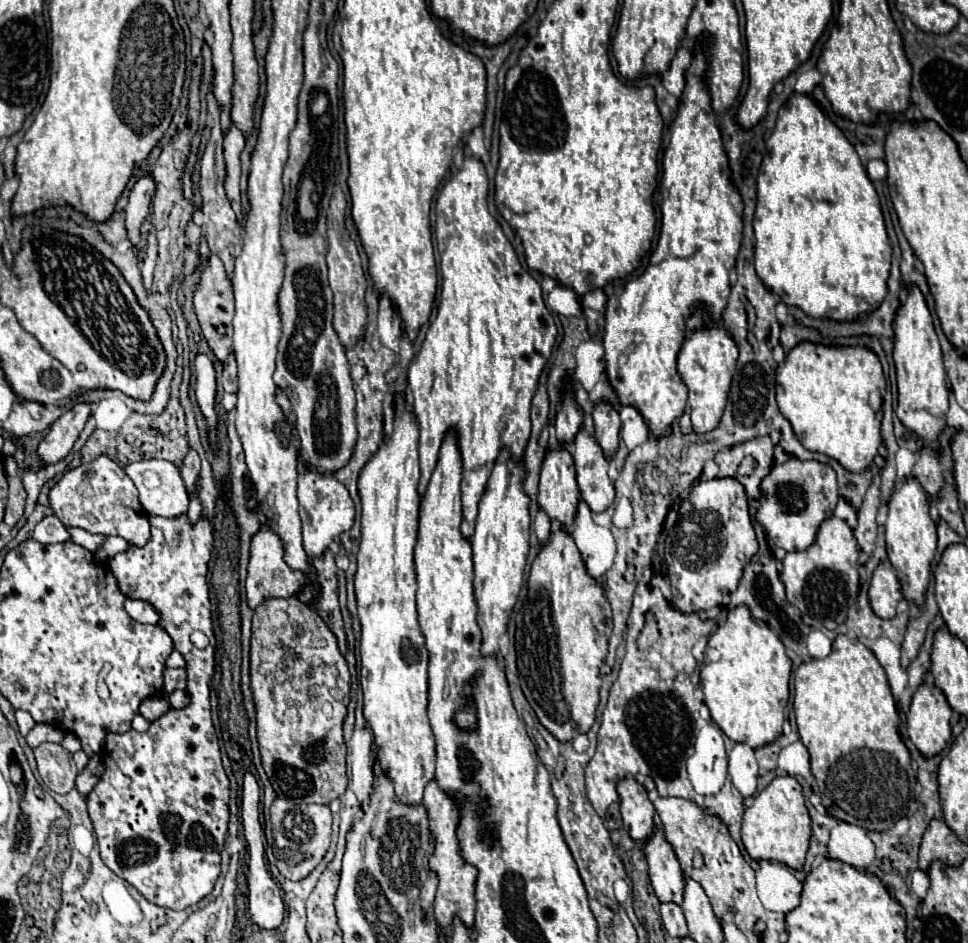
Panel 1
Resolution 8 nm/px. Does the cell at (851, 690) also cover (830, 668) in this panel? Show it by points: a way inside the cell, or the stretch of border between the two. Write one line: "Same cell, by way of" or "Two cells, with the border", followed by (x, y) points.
Same cell, by way of (850, 691), (844, 688)

